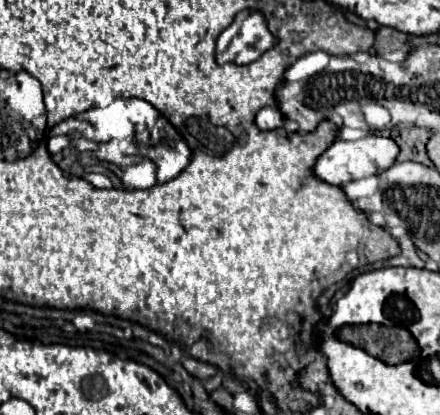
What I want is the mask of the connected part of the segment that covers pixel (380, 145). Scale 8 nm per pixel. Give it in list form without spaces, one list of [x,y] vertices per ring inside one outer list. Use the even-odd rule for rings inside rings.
[[[368,135],[364,139],[358,139],[358,141],[334,141],[316,161],[316,167],[314,167],[314,173],[330,183],[330,185],[342,185],[342,183],[348,183],[352,179],[362,179],[362,177],[370,177],[374,175],[376,171],[386,171],[388,167],[392,167],[396,163],[396,157],[398,157],[398,151],[400,147],[396,145],[394,139],[390,137],[380,137],[380,135]]]

